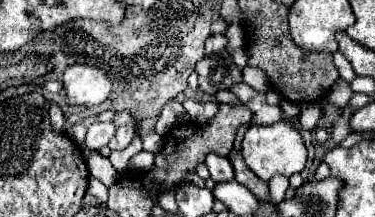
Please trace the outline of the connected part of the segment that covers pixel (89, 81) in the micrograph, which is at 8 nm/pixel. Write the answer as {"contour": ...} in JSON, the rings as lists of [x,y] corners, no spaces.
{"contour":[[[74,63],[64,73],[64,89],[70,105],[92,107],[108,99],[112,81],[100,67]]]}

